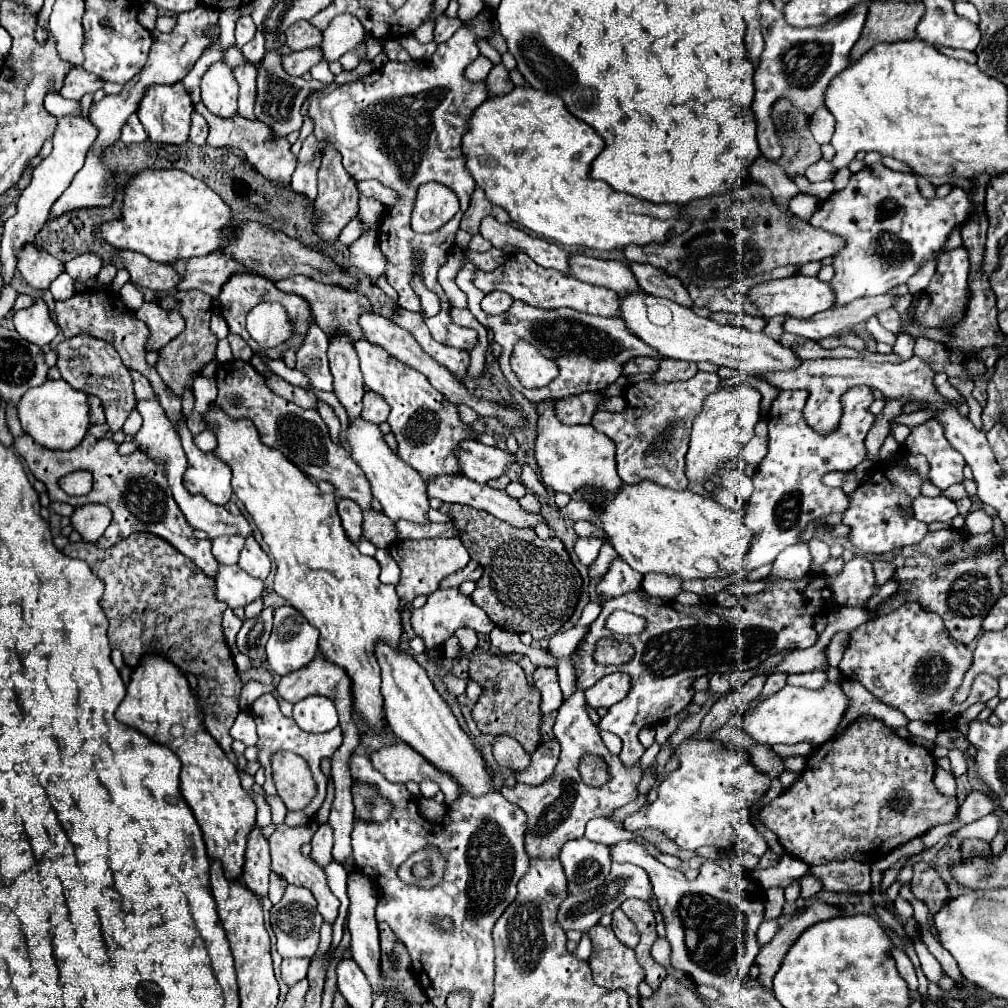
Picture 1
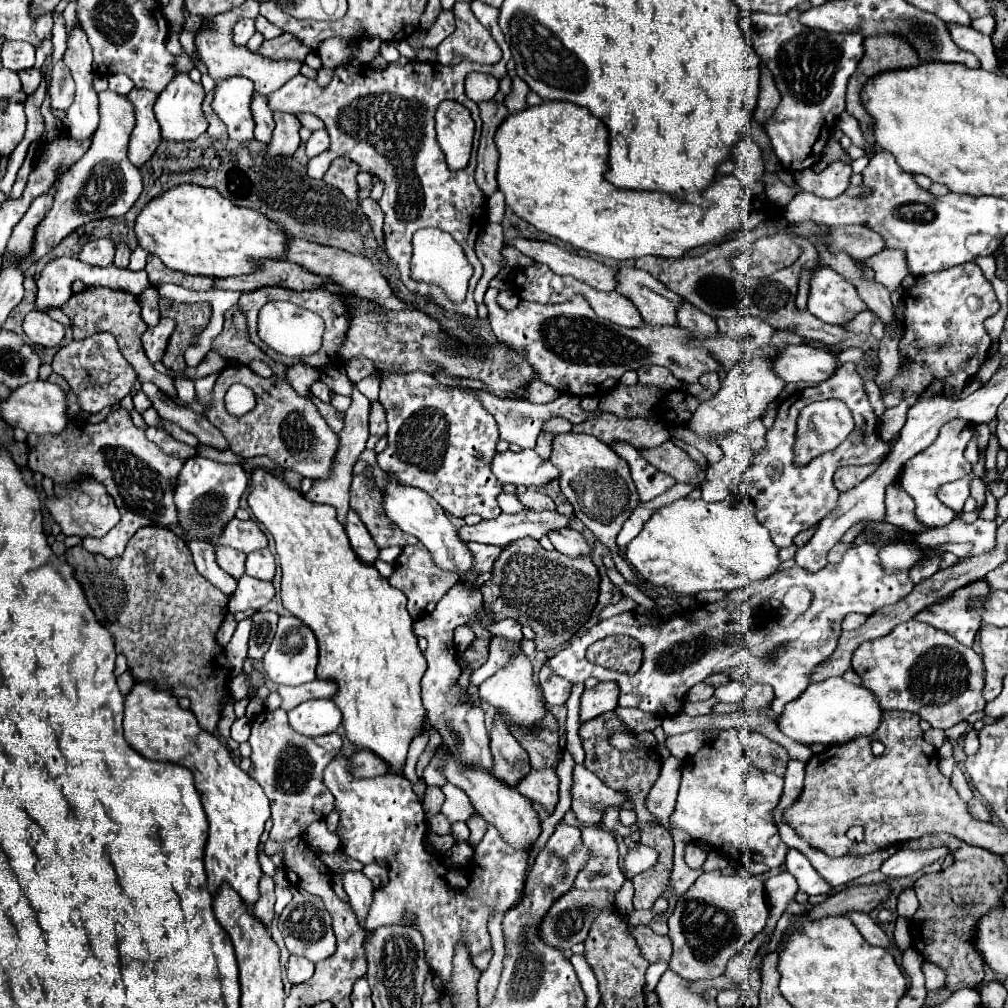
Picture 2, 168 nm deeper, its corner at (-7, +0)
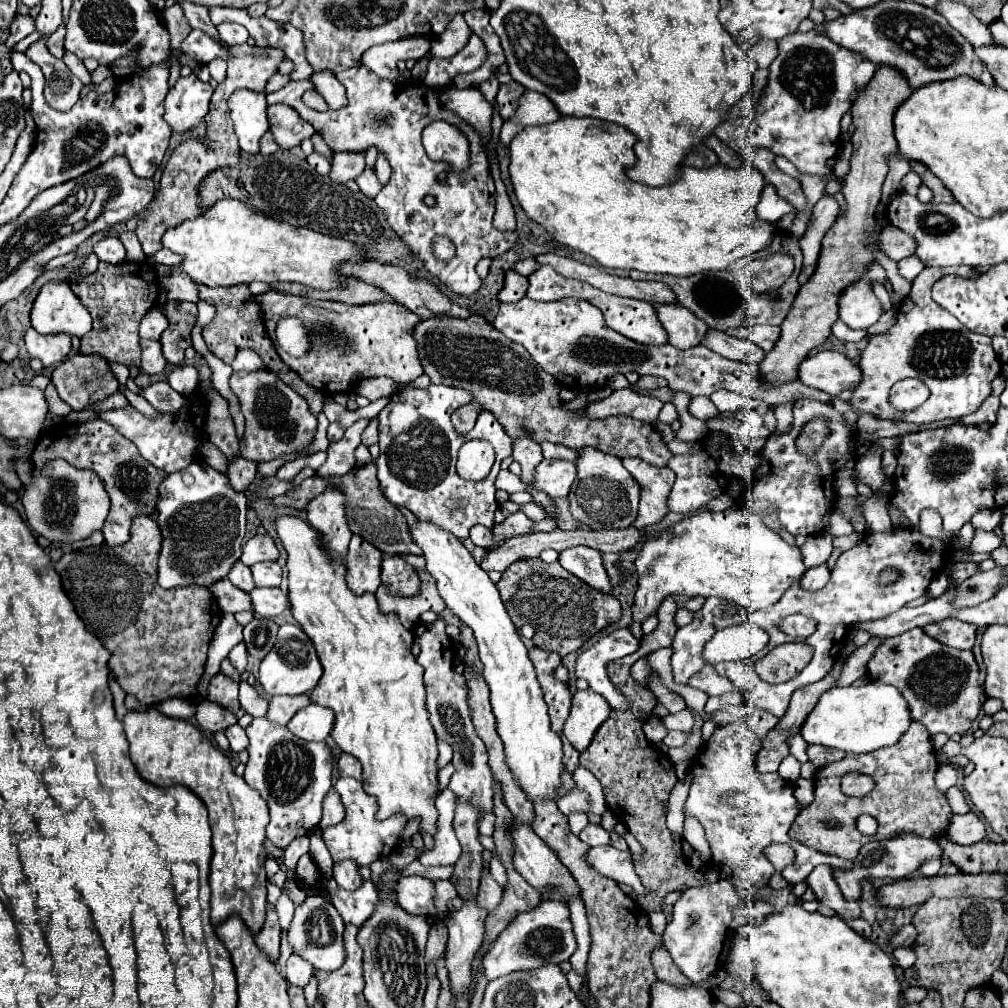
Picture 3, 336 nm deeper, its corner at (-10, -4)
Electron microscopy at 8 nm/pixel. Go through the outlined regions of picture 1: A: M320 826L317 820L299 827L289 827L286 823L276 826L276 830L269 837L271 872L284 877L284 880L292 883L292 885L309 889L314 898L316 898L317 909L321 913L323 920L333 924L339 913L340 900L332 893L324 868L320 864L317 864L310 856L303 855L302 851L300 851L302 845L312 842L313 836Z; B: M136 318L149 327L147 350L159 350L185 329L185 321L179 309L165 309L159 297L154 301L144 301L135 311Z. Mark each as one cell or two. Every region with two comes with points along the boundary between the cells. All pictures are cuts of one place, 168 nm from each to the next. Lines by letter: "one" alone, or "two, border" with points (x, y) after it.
A: one
B: one

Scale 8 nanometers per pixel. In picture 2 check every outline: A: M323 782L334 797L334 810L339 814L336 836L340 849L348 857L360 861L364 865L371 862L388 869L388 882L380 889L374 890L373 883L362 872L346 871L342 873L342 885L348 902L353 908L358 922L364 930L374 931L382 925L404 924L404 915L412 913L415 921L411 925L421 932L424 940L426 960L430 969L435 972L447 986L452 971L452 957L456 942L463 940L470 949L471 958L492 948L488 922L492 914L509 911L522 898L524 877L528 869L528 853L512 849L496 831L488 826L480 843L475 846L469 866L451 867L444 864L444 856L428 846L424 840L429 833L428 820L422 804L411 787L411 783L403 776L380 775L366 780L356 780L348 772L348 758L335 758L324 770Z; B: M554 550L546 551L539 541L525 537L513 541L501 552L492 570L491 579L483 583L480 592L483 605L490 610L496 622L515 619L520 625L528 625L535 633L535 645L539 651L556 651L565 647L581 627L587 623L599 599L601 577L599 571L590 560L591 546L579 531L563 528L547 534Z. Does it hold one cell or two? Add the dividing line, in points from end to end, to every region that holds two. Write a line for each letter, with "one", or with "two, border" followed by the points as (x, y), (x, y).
A: two, border (374, 890), (368, 907), (361, 924)
B: two, border (554, 550), (558, 550), (563, 555), (569, 556), (572, 559), (588, 559)

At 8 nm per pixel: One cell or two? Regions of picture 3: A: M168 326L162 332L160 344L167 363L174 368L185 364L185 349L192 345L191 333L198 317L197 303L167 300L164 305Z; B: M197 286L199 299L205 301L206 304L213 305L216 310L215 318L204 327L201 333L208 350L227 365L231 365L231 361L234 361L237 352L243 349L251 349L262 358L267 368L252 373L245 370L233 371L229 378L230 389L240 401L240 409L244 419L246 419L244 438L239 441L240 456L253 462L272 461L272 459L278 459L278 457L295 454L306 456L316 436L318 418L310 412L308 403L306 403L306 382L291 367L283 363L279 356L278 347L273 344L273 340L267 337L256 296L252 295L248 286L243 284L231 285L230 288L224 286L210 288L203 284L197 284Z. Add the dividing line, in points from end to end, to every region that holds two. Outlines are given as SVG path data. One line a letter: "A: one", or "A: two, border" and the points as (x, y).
A: one
B: two, border (266, 369), (275, 372), (305, 399)

